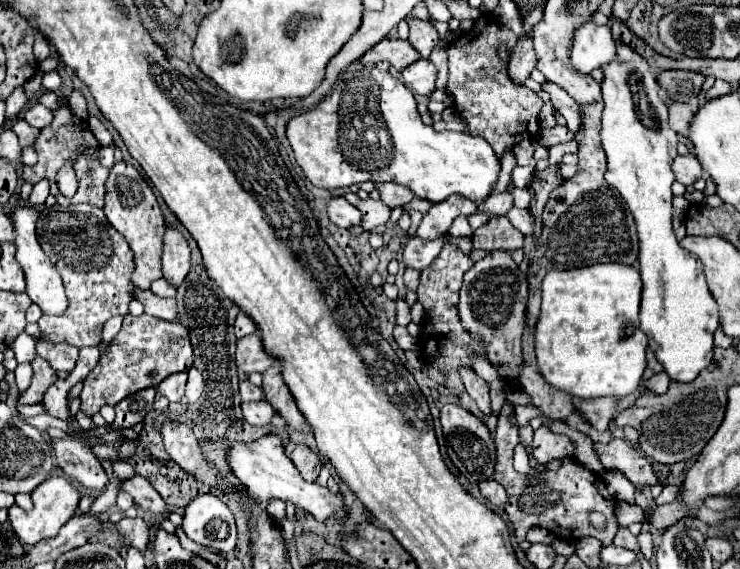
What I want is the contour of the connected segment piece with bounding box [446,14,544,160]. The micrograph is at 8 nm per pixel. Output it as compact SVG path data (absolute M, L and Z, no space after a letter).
M488 14L488 22L486 16L480 16L472 30L460 34L460 38L448 46L450 76L446 90L454 96L458 114L468 122L468 132L484 138L494 148L494 154L498 154L498 160L502 160L518 142L536 140L540 132L538 112L544 102L526 86L510 82L506 64L498 58L498 44L504 42L508 48L514 48L516 40L518 36L514 32Z

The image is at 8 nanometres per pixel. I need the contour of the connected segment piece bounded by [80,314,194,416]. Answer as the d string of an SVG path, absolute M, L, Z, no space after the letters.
M148 314L142 316L124 316L122 330L108 346L108 350L100 356L96 368L84 380L84 388L80 392L82 412L86 416L94 416L104 404L116 406L122 398L158 386L164 378L176 372L188 372L194 364L194 352L190 346L190 330L180 322L166 322L152 318Z

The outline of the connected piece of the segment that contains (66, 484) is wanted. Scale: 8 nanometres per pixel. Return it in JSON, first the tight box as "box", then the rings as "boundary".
{"box":[8,476,80,546],"boundary":[[[50,476],[46,482],[42,482],[42,486],[38,486],[38,490],[34,490],[30,494],[30,498],[34,504],[32,510],[22,510],[16,504],[8,510],[12,528],[26,546],[34,546],[36,542],[40,542],[44,538],[54,538],[58,534],[58,530],[74,516],[74,512],[78,508],[80,492],[72,486],[70,480],[66,480],[62,476]]]}

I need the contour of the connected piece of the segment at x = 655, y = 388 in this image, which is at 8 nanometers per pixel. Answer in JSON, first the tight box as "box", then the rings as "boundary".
{"box":[644,371,670,394],"boundary":[[[662,371],[660,374],[654,374],[650,380],[644,380],[644,388],[654,392],[654,394],[664,394],[670,386],[670,378],[666,372]]]}

